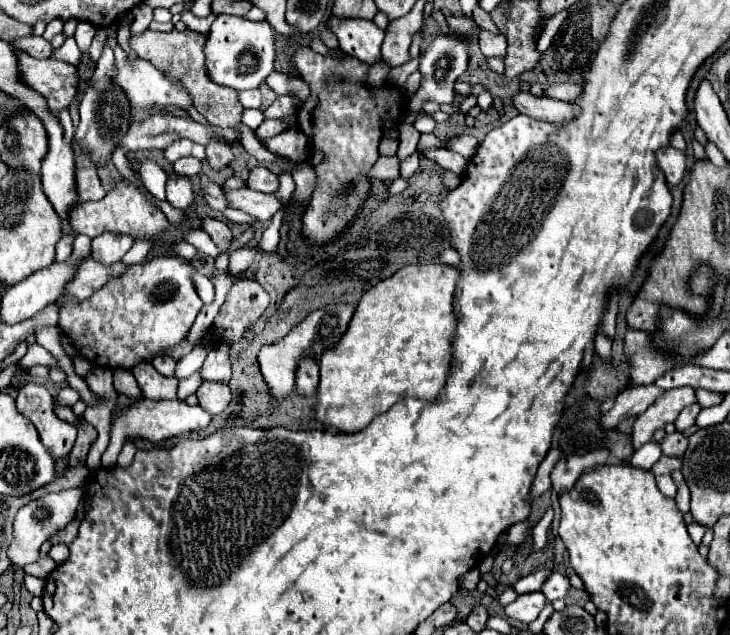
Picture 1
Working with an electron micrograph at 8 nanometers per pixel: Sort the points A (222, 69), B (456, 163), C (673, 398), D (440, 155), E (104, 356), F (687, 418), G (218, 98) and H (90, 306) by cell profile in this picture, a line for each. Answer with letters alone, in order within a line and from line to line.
A
B D
C
E H
F
G

